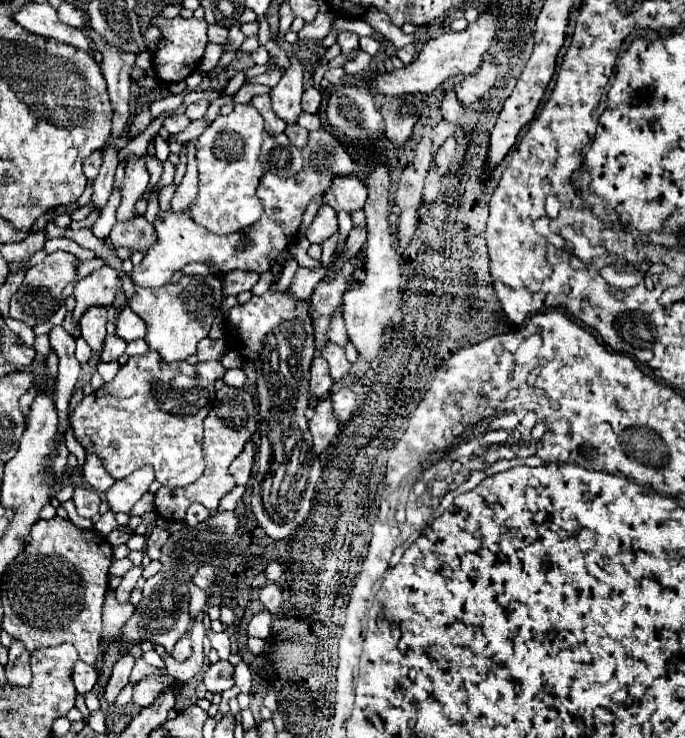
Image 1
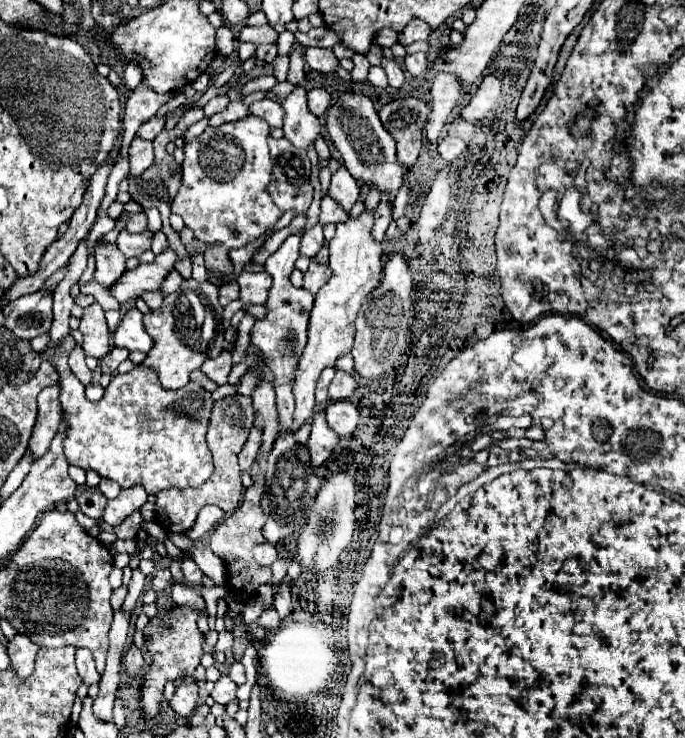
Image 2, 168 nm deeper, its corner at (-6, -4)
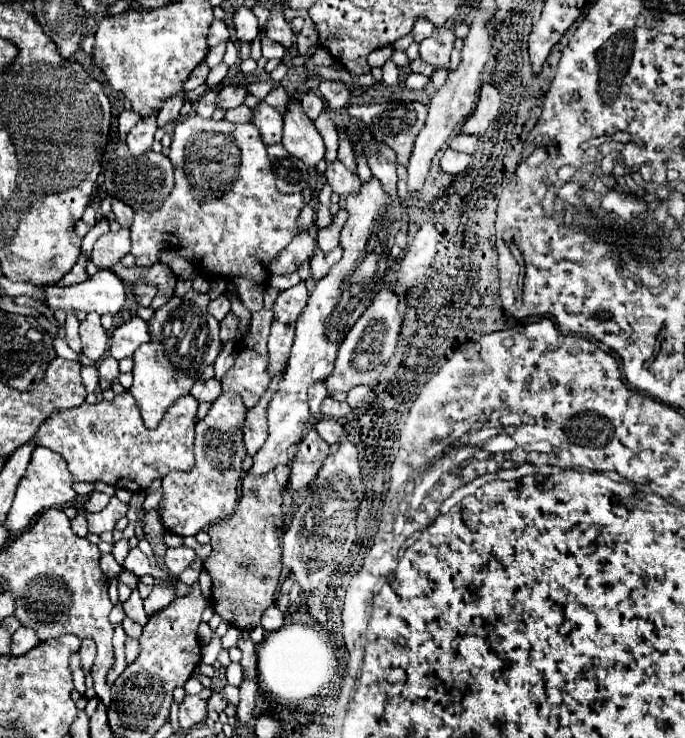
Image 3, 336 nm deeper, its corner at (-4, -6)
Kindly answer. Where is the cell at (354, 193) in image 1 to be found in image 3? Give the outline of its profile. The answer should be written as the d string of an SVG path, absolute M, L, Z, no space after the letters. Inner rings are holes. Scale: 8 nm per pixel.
M338 159L326 167L326 179L328 179L328 185L334 189L334 193L340 197L356 195L356 191L360 191L360 185L362 185L358 175L348 171Z

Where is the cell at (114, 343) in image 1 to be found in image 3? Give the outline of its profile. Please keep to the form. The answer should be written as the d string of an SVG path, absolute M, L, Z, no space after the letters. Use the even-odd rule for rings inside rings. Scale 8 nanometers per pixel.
M106 357L98 363L98 371L100 371L100 387L106 389L112 385L112 379L118 377L120 373L120 367L118 367L118 361L112 359L112 357Z

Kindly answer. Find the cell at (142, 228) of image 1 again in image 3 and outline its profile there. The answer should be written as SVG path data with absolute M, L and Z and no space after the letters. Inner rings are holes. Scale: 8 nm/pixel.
M114 199L114 201L112 201L112 211L114 211L114 215L116 215L116 221L118 221L122 227L128 227L128 229L130 229L130 225L132 225L132 215L134 215L132 207L128 207L126 203L120 203L118 199Z

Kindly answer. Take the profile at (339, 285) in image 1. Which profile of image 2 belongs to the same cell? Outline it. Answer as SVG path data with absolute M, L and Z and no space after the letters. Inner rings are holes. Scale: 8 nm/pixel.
M364 209L358 217L350 217L344 223L336 225L336 235L328 243L330 249L330 269L332 277L328 283L318 291L314 309L310 313L308 323L308 341L302 351L302 357L298 361L296 379L294 379L294 397L296 397L296 409L294 409L294 423L290 431L298 431L312 415L314 415L314 389L320 373L326 367L334 367L336 359L346 355L350 351L350 345L354 343L354 321L356 315L364 303L364 299L380 285L382 269L384 269L384 243L376 241L372 237L372 225L374 225L374 211Z

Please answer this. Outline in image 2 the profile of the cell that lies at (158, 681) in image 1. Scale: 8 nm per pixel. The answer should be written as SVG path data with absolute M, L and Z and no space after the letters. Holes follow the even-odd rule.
M194 681L188 685L180 685L170 701L170 707L178 717L190 717L198 707L198 685Z

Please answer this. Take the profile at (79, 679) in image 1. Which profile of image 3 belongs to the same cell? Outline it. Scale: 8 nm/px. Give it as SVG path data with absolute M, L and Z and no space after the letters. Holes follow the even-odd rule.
M84 639L84 641L82 641L82 645L80 645L78 655L80 655L82 671L84 671L84 675L88 675L88 673L90 673L90 669L92 669L92 665L94 665L94 657L96 657L96 645L94 645L94 641Z

